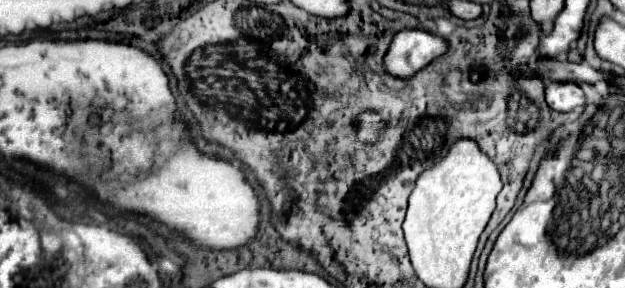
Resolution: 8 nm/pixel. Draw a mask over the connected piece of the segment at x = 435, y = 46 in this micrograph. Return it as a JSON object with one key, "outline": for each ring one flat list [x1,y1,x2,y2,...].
{"outline":[[400,30,384,56,386,72,392,78,408,80,432,60,448,52,448,42,426,30]]}

